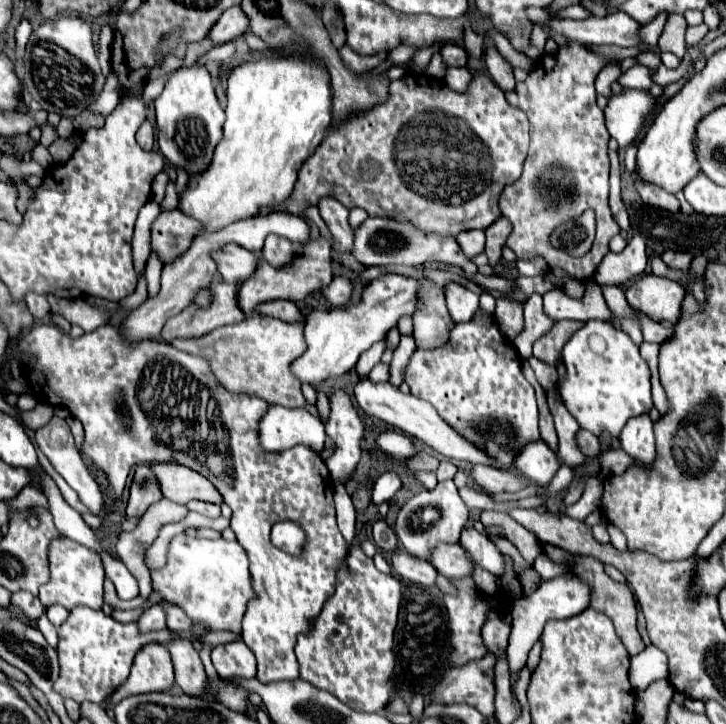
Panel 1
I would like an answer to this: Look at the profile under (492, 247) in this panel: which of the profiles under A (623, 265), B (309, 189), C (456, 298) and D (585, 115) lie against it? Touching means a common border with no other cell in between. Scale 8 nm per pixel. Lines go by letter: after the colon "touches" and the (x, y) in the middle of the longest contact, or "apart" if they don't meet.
A: apart
B: touches (492, 222)
C: apart
D: touches (510, 227)

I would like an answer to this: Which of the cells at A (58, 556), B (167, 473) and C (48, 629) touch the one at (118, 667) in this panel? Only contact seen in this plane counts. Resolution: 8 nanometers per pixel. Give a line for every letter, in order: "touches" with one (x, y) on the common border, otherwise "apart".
A: touches (85, 606)
B: apart
C: touches (59, 639)

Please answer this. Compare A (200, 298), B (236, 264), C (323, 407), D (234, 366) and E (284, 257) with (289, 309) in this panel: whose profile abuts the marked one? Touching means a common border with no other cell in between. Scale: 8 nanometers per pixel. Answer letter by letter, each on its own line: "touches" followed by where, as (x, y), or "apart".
A: apart
B: apart
C: apart
D: touches (278, 318)
E: apart

